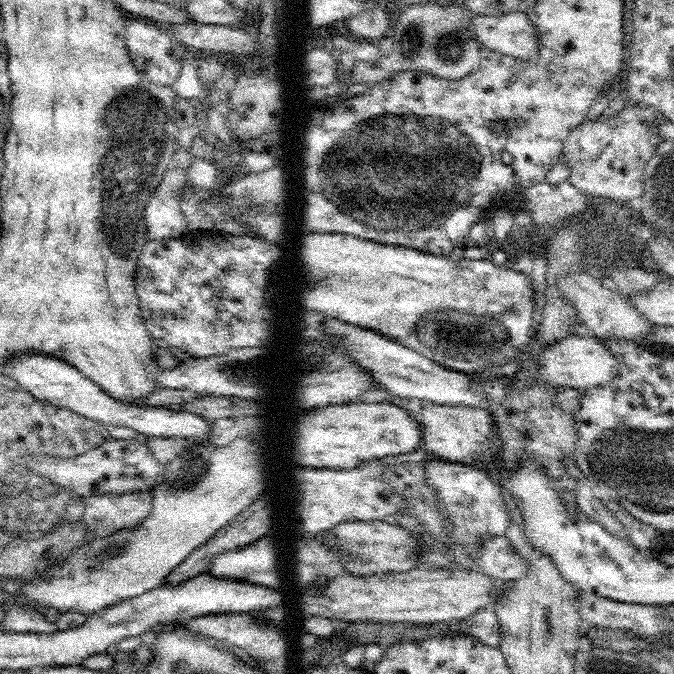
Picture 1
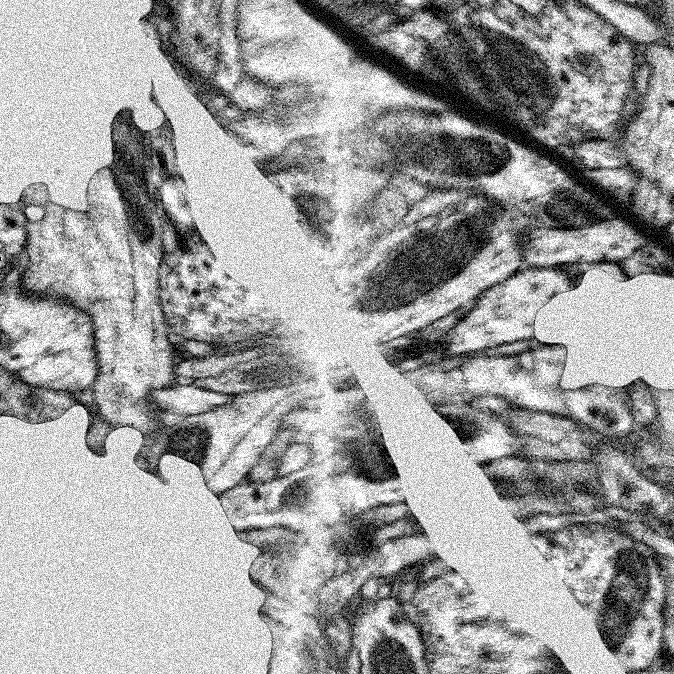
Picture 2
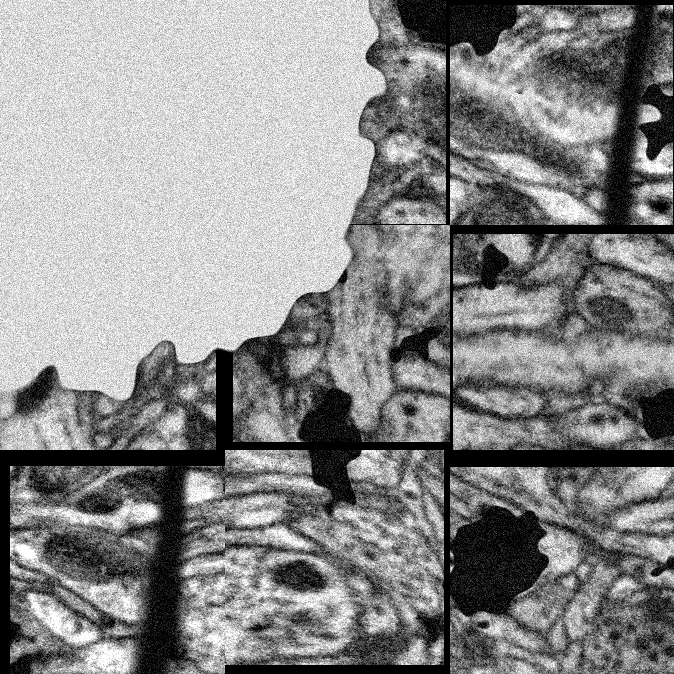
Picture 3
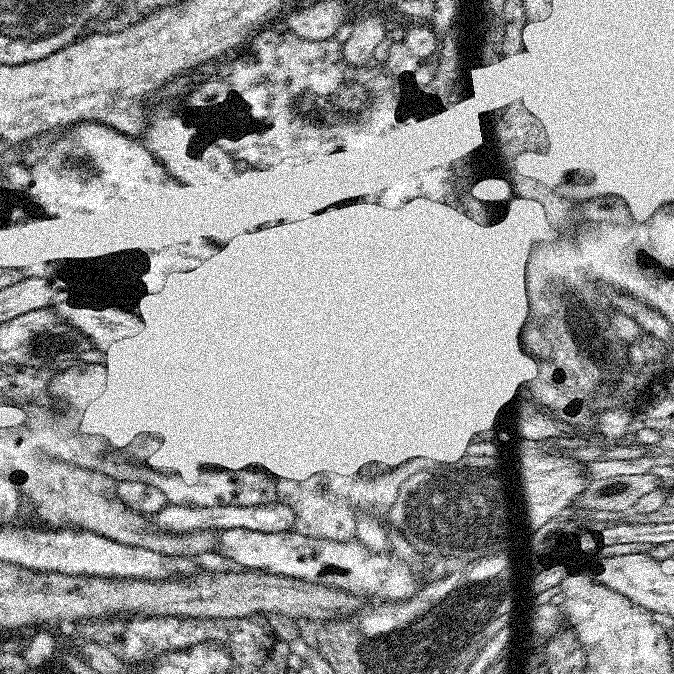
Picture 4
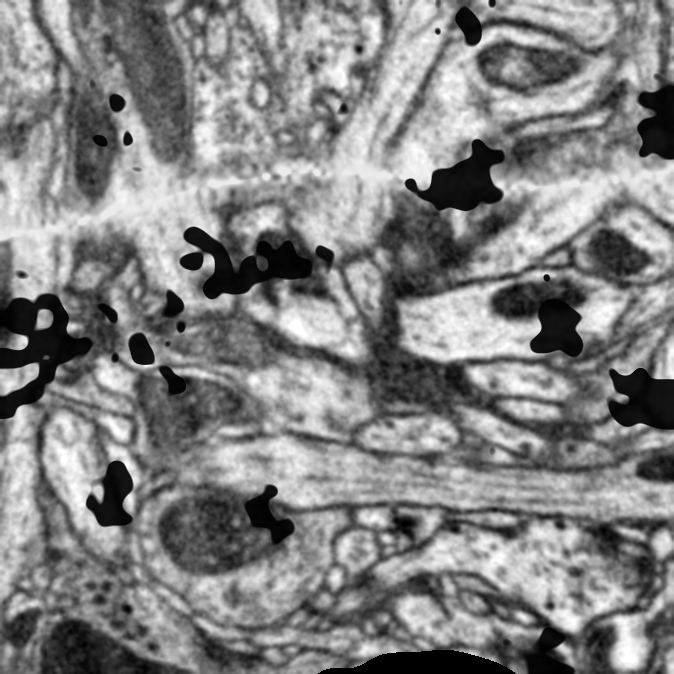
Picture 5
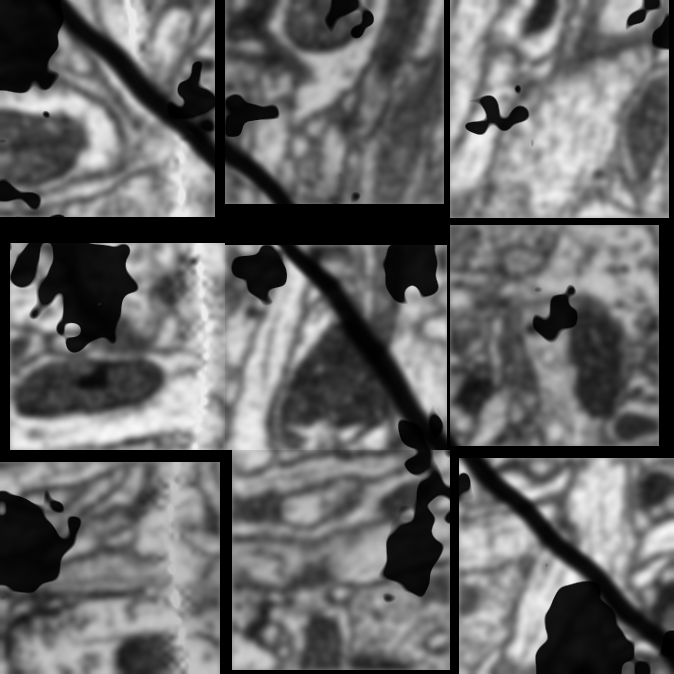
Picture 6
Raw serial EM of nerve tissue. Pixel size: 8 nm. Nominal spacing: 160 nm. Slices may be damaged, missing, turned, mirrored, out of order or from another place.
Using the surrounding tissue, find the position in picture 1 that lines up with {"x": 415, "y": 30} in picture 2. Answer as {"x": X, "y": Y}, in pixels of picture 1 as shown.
{"x": 318, "y": 128}

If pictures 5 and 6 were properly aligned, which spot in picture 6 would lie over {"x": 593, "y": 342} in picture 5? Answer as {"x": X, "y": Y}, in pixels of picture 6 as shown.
{"x": 48, "y": 431}

